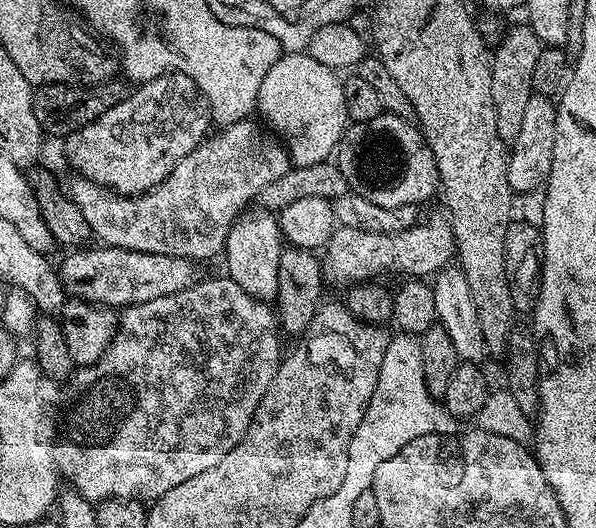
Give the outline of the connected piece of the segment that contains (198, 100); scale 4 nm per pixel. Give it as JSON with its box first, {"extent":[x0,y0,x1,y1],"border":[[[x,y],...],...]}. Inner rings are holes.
{"extent":[64,72,210,196],"border":[[[167,72],[153,80],[145,80],[137,90],[129,91],[126,102],[118,102],[118,106],[110,106],[106,114],[94,118],[82,130],[74,130],[74,134],[64,136],[64,156],[73,169],[73,173],[110,188],[118,196],[139,196],[152,188],[157,188],[165,178],[200,144],[205,143],[210,129],[210,113],[208,100],[200,93],[198,86],[190,77],[181,72]]]}

